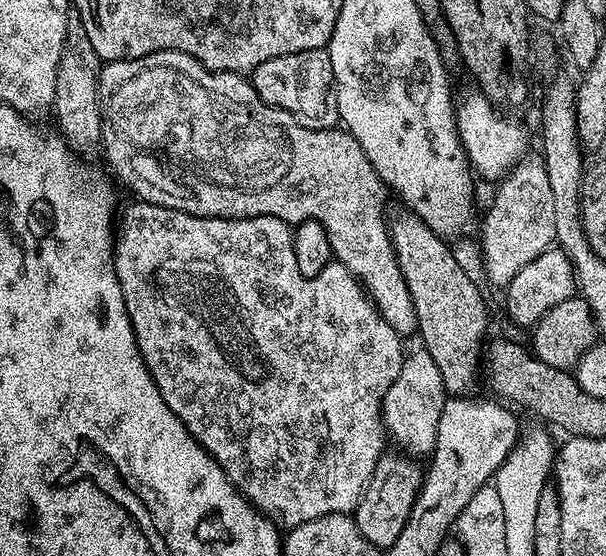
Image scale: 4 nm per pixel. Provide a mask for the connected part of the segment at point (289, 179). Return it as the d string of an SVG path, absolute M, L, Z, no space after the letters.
M156 51L138 59L105 63L97 79L97 91L100 100L105 100L101 108L109 111L110 118L130 138L143 144L143 152L156 153L173 163L171 151L182 151L185 145L205 165L205 171L213 167L209 163L215 163L225 173L225 177L219 177L221 181L268 190L269 196L263 201L264 214L279 217L286 225L302 220L318 222L329 238L332 258L357 276L383 321L402 337L417 331L415 305L389 240L387 219L385 223L387 187L355 136L344 129L307 129L291 113L264 103L244 74L208 71L198 59L178 51Z

